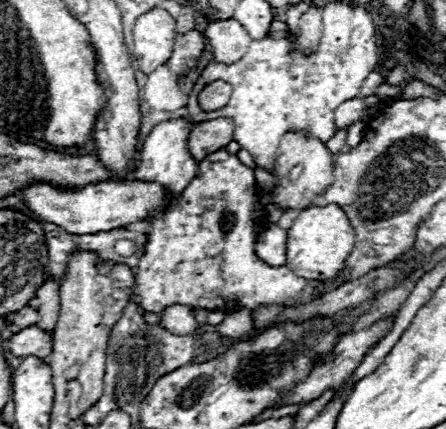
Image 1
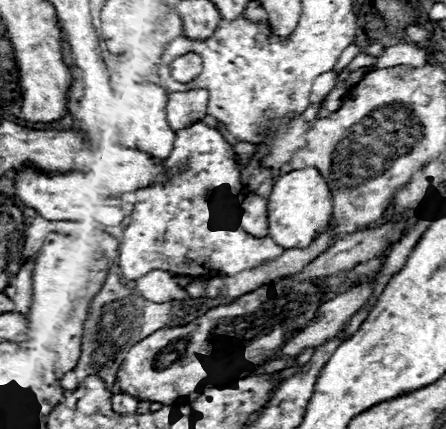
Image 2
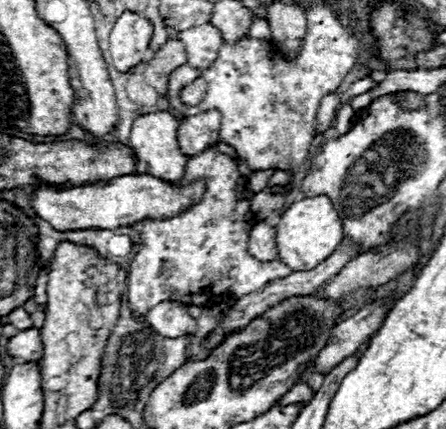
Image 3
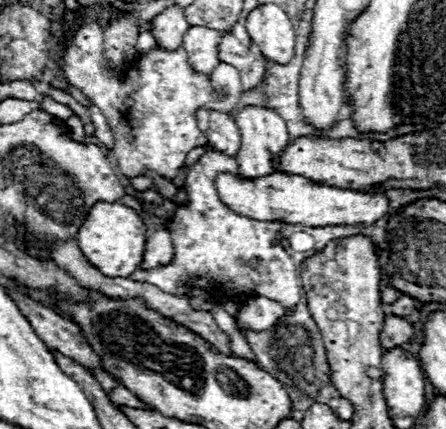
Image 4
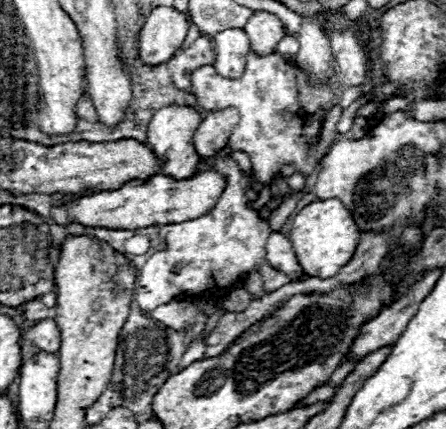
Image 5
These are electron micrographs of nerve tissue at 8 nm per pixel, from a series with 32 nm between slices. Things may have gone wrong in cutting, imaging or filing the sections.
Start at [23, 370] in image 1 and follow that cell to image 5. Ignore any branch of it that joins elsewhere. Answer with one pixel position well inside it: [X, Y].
[38, 393]

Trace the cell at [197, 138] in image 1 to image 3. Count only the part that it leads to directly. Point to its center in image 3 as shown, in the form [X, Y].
[200, 131]

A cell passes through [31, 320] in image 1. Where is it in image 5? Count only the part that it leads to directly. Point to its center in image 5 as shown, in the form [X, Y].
[36, 310]

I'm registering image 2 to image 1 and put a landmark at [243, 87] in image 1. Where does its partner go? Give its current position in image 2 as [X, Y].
[215, 62]

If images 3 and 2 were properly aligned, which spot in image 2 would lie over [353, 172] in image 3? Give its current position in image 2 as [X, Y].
[344, 145]

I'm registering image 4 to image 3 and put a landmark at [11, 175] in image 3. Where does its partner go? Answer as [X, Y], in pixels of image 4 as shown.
[412, 175]

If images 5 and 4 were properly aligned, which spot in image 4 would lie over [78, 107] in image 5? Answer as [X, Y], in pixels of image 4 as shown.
[354, 102]

